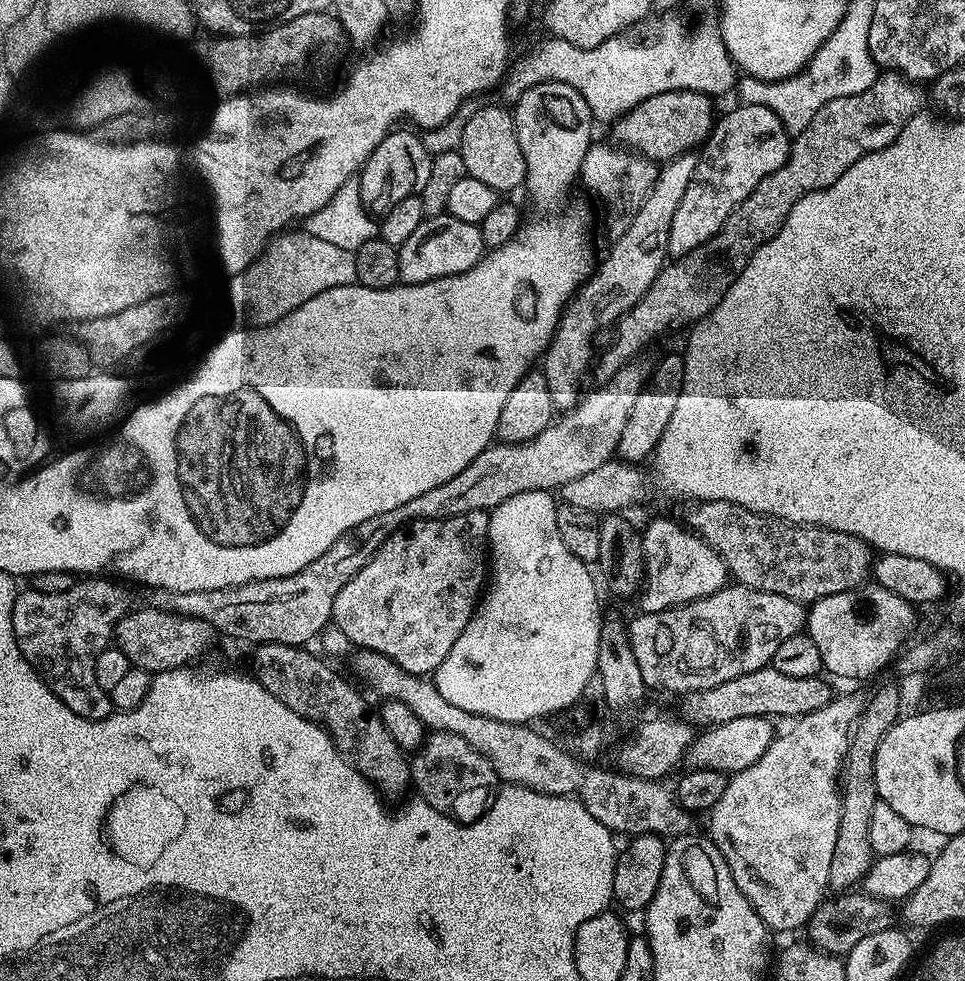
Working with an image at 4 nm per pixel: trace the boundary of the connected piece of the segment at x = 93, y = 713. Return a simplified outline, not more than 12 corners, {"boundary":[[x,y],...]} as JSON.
{"boundary":[[112,578],[16,593],[20,653],[76,716],[104,720],[94,674],[128,615]]}

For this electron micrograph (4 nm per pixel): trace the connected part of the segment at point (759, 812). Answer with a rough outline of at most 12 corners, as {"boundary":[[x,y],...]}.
{"boundary":[[865,693],[729,775],[712,843],[773,933],[829,891]]}

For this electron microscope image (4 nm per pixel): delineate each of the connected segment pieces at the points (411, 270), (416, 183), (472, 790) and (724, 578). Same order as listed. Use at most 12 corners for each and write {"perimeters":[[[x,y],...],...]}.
{"perimeters":[[[429,216],[399,245],[400,280],[425,284],[473,268],[479,224]],[[416,130],[389,132],[358,173],[376,218],[430,182]],[[429,731],[411,787],[462,824],[502,781],[458,734]],[[676,520],[643,525],[640,612],[729,583],[722,557]]]}

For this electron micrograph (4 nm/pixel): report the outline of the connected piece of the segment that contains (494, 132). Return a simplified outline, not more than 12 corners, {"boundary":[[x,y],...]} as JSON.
{"boundary":[[496,104],[462,124],[469,176],[498,194],[528,178],[516,117]]}

